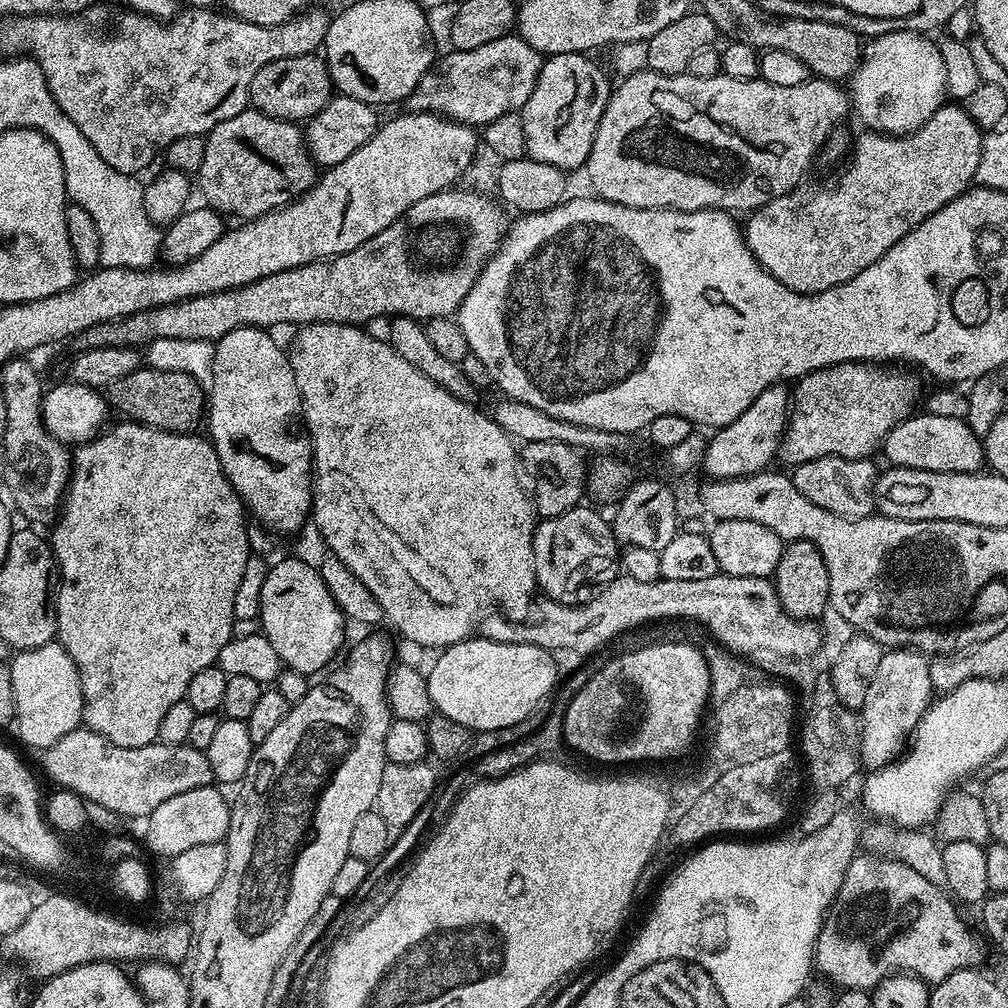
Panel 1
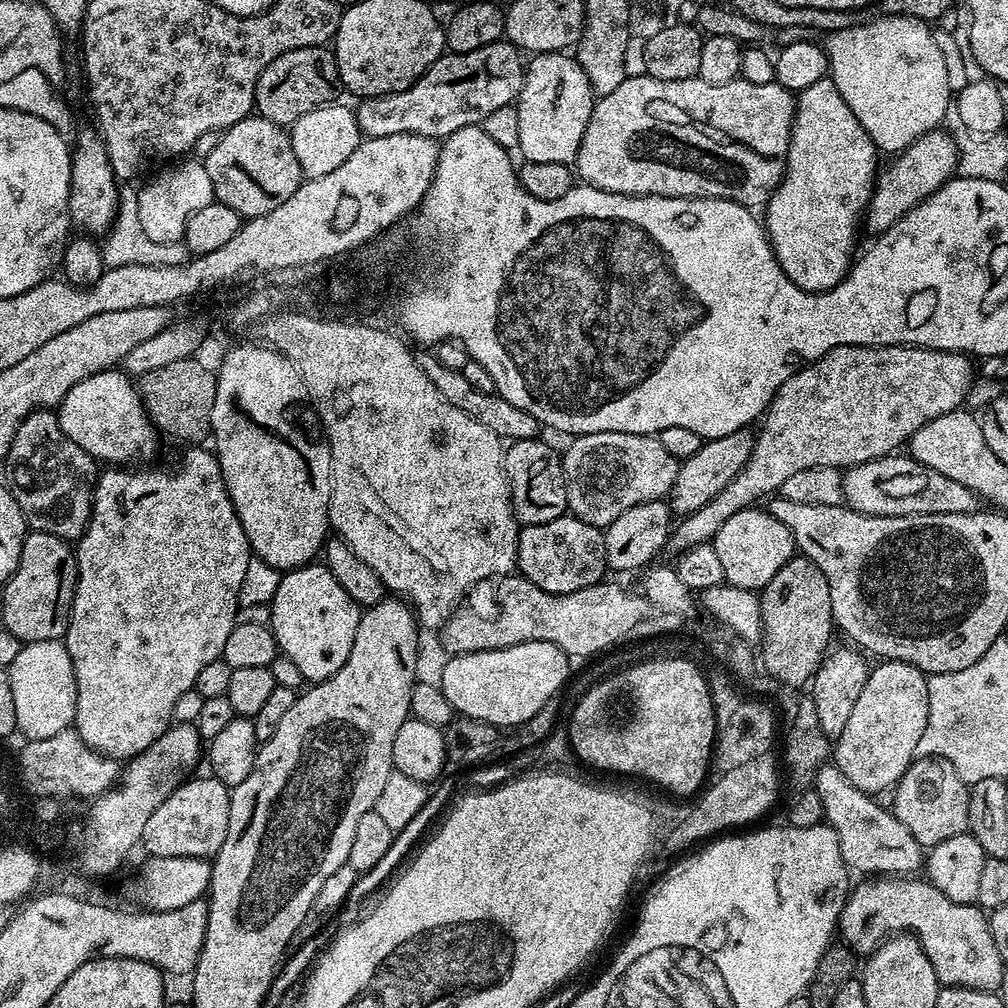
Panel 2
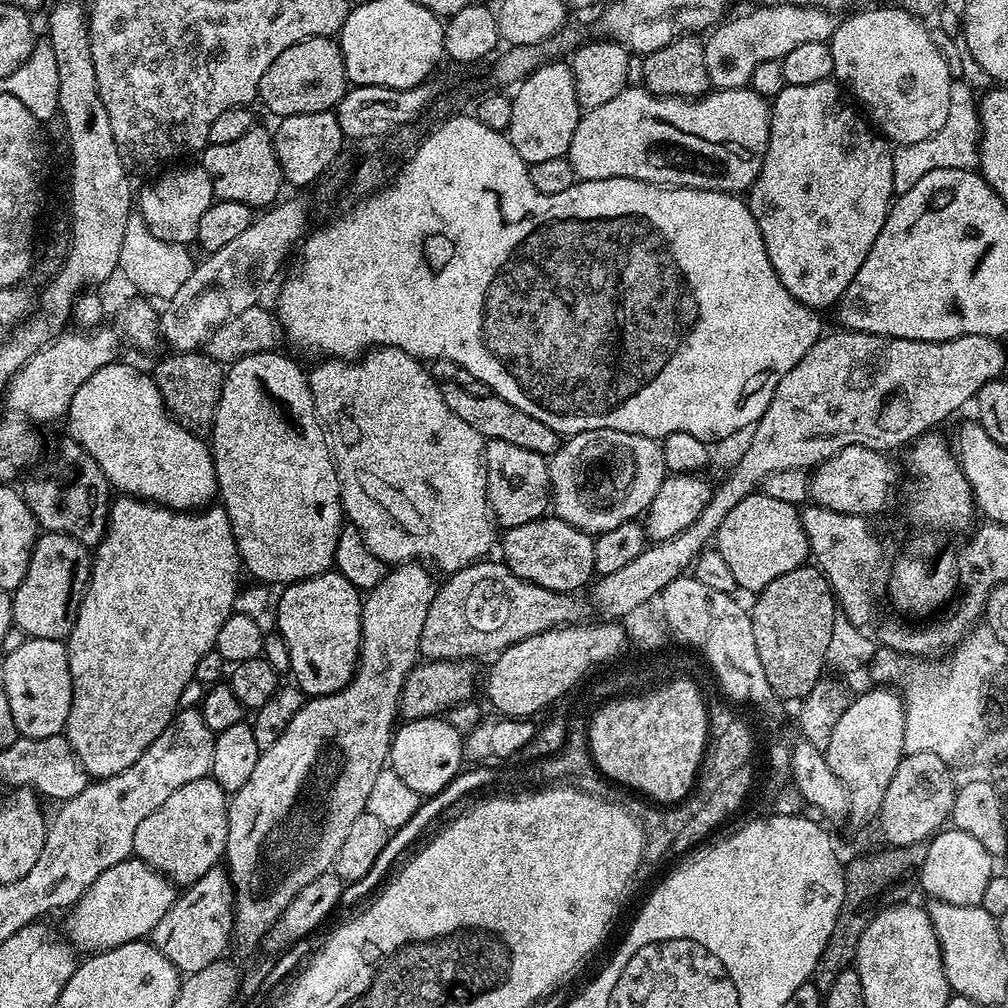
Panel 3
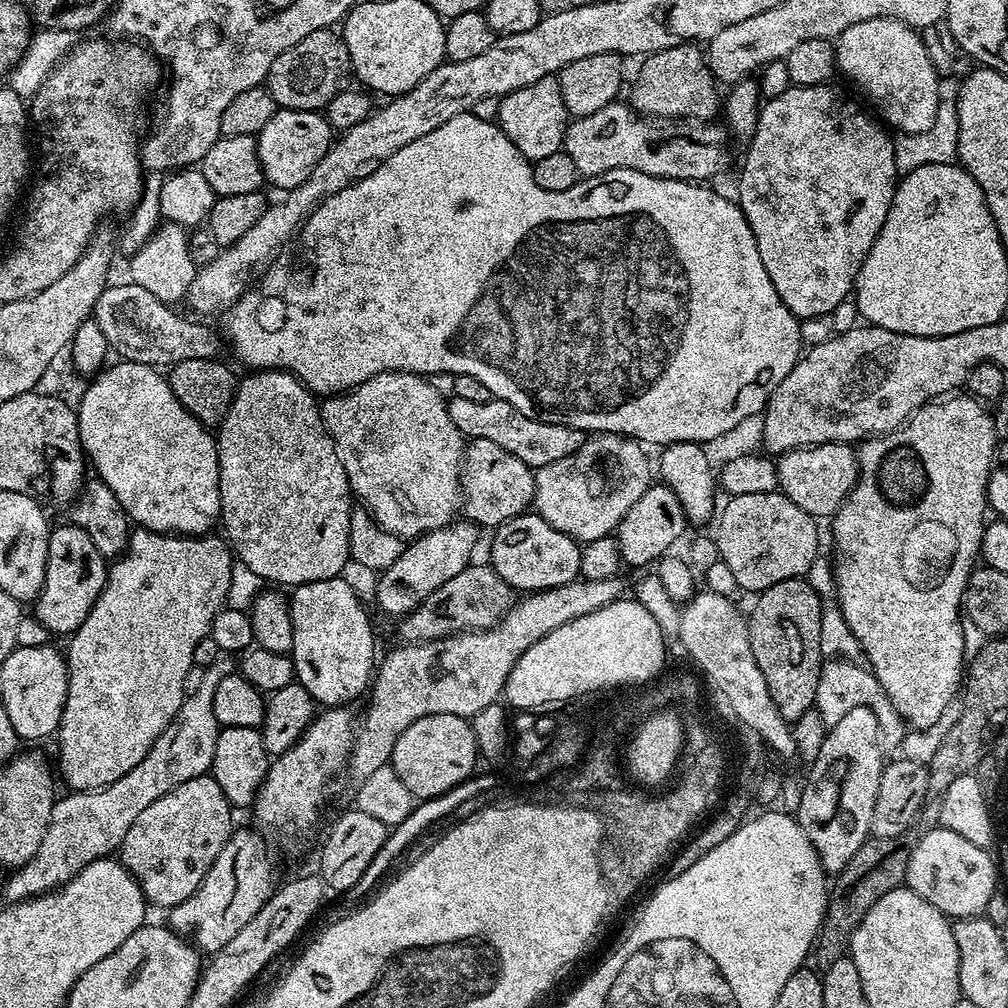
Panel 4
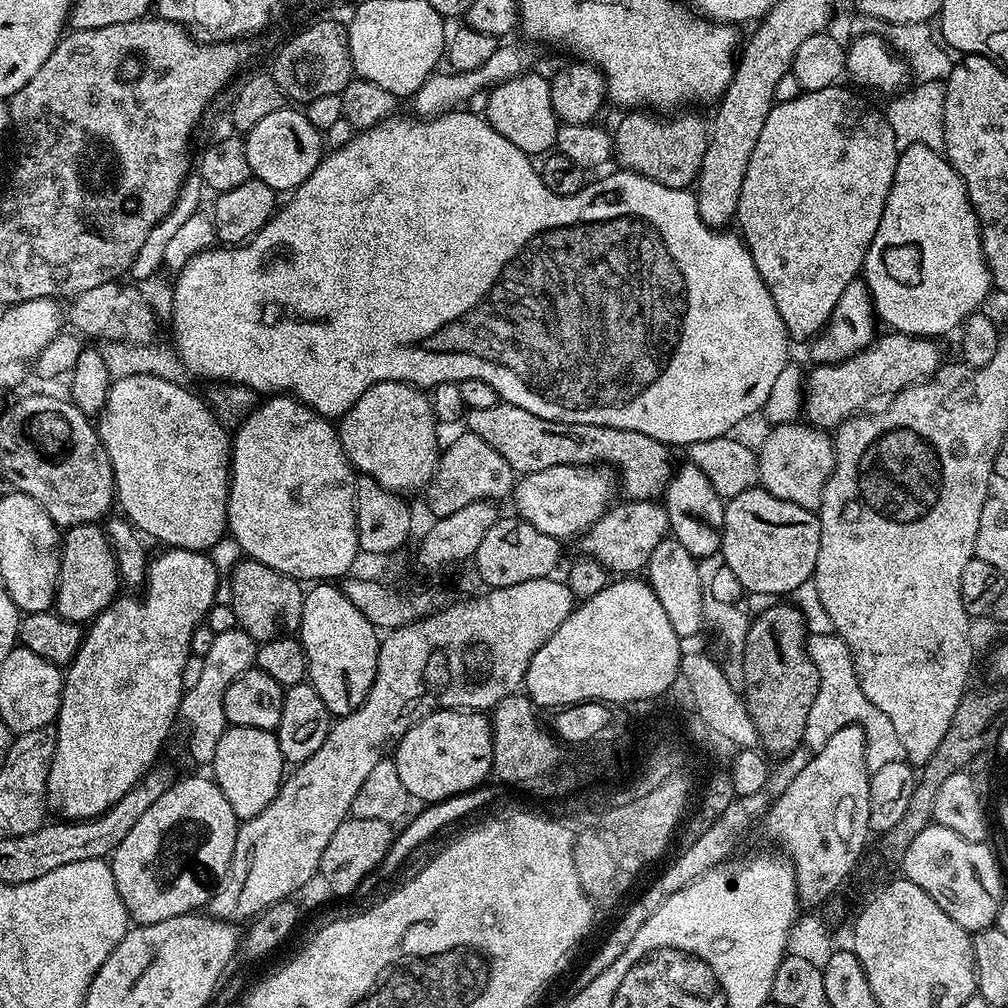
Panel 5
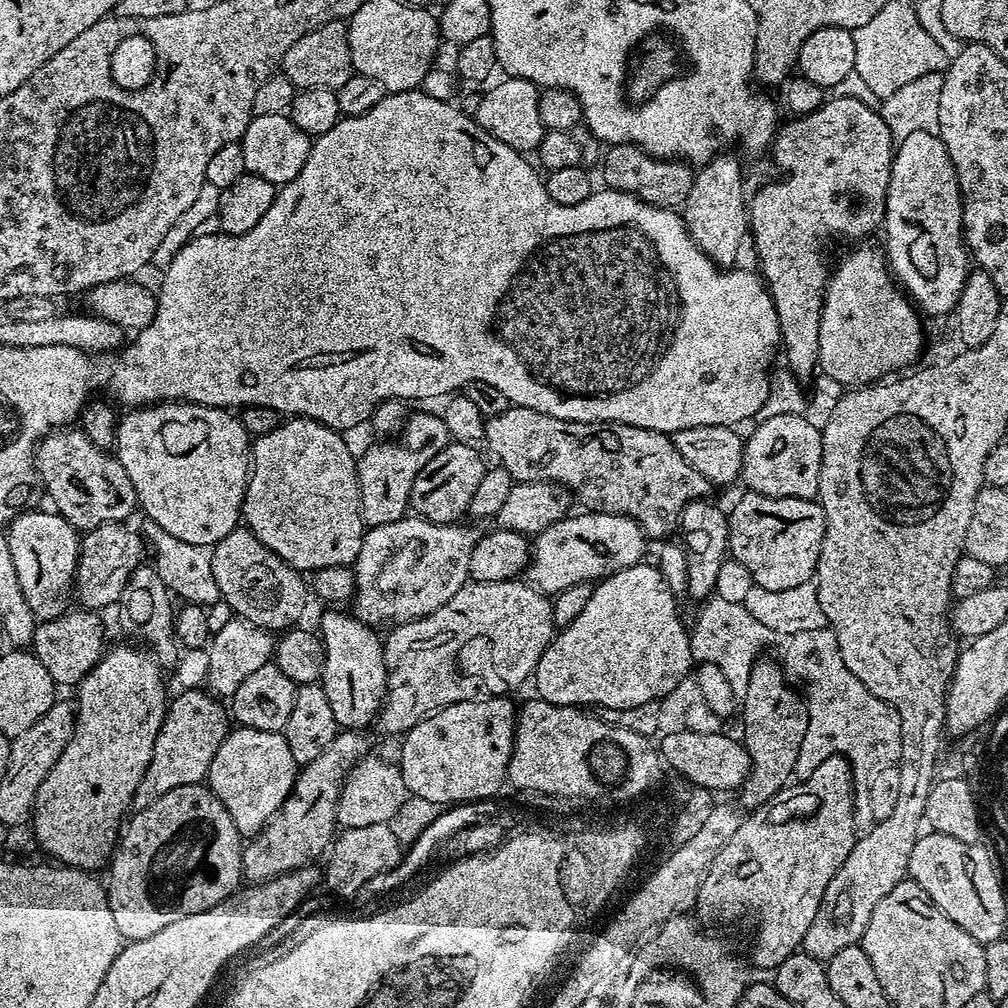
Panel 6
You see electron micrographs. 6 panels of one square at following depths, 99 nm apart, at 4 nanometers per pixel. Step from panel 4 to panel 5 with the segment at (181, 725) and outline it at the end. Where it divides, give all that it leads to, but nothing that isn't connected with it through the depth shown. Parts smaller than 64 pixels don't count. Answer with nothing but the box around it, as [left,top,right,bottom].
[179,626,258,766]

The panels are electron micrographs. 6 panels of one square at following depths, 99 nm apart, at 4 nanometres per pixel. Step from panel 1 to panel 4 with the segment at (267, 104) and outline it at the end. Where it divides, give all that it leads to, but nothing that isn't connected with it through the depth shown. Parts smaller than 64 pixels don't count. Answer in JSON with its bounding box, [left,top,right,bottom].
[266,28,353,112]

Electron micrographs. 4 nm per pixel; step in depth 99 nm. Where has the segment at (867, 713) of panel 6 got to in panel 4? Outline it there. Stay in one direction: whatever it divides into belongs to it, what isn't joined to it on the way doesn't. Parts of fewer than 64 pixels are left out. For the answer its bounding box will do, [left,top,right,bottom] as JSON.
[814,659,906,749]

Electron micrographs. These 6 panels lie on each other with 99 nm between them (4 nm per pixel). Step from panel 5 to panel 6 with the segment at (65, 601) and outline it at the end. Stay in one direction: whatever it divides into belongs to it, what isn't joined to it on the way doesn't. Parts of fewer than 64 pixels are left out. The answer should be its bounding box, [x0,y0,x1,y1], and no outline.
[74,523,146,610]

